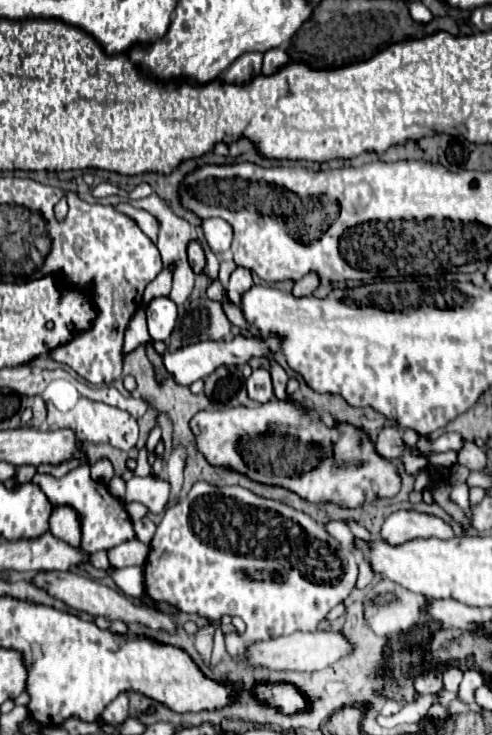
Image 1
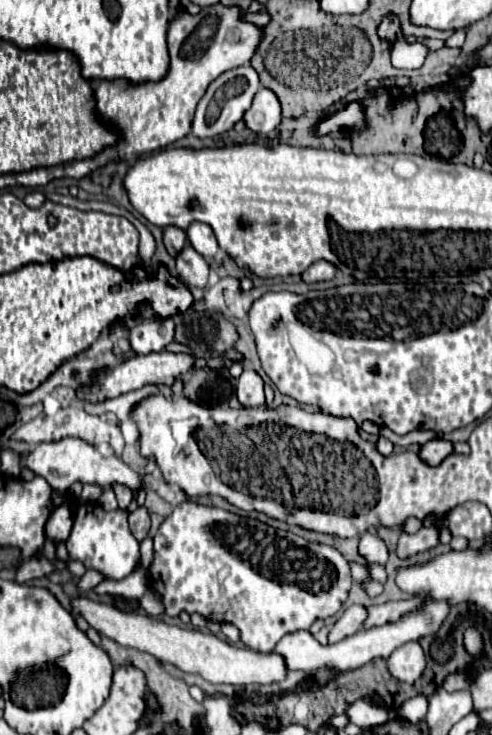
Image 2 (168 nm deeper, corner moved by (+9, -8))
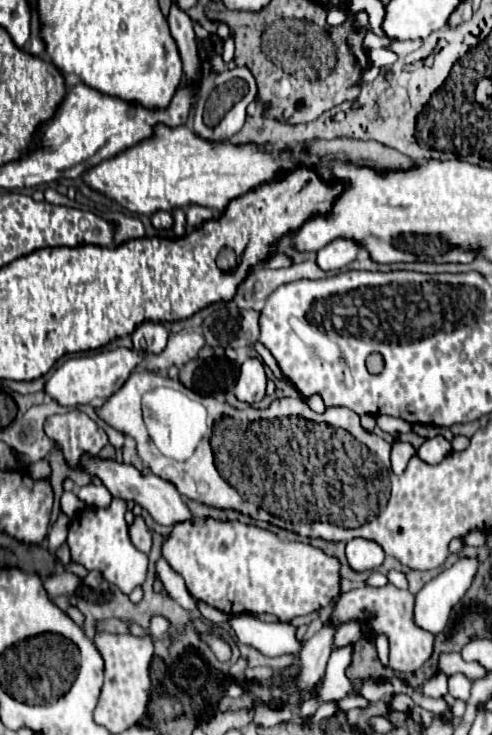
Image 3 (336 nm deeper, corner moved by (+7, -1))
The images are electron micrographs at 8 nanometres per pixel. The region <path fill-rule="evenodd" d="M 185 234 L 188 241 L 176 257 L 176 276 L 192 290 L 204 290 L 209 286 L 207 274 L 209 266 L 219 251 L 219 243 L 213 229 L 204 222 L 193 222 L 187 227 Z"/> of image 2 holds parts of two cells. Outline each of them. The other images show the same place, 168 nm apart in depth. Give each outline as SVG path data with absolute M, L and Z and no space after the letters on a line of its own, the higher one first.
M195 221L187 227L185 234L195 251L201 254L205 261L213 262L220 247L211 226Z
M185 241L185 246L177 253L176 276L190 289L195 291L197 286L199 291L202 291L210 284L210 281L207 282L209 266L210 262L205 261L203 256L195 251L193 245Z

